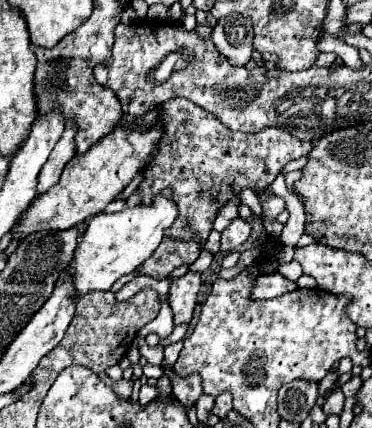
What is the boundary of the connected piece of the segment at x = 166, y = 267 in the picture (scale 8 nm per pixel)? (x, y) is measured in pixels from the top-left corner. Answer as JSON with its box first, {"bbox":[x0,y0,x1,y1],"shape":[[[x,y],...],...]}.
{"bbox":[144,238,200,276],"shape":[[[164,238],[152,256],[144,262],[144,274],[148,276],[168,276],[174,268],[182,264],[192,264],[200,254],[200,246],[194,240],[174,240]]]}

